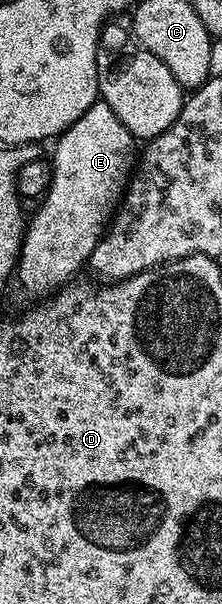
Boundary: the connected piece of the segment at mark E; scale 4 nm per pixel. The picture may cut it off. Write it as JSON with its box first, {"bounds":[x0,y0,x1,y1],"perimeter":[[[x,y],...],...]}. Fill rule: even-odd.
{"bounds":[16,102,136,298],"perimeter":[[[101,102],[94,103],[68,131],[57,137],[54,146],[46,195],[25,225],[16,269],[16,280],[22,283],[24,291],[38,296],[34,298],[53,294],[77,277],[74,275],[89,261],[92,250],[105,236],[136,167],[134,135]]]}

